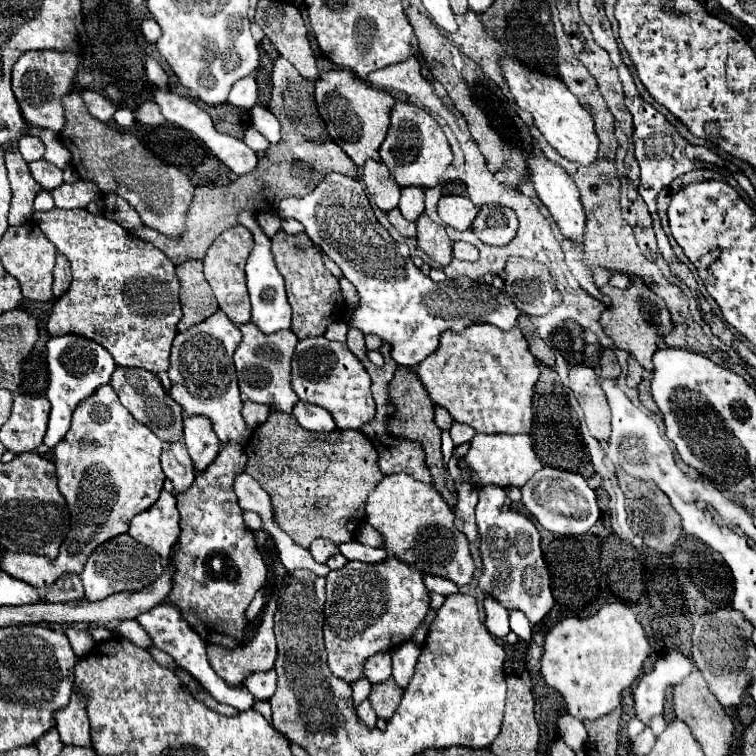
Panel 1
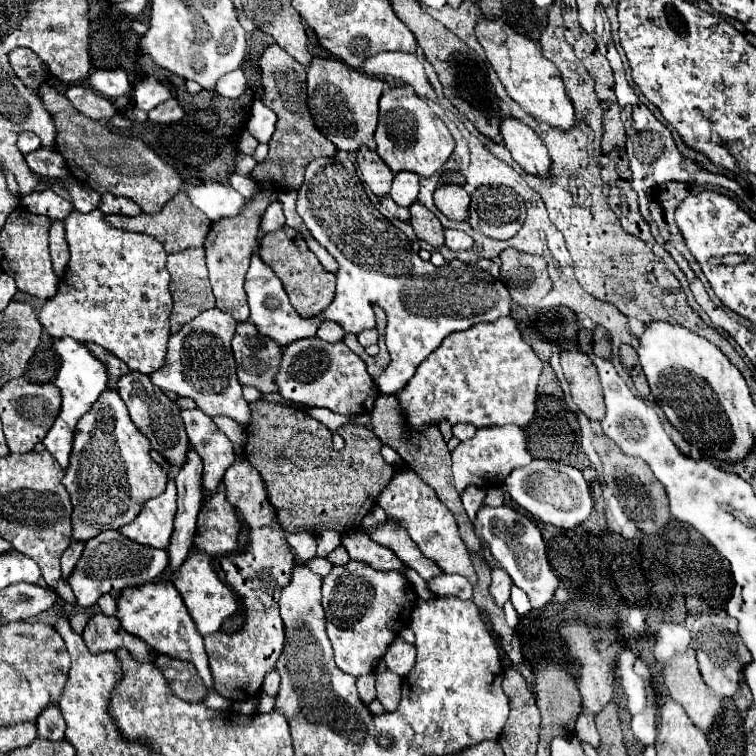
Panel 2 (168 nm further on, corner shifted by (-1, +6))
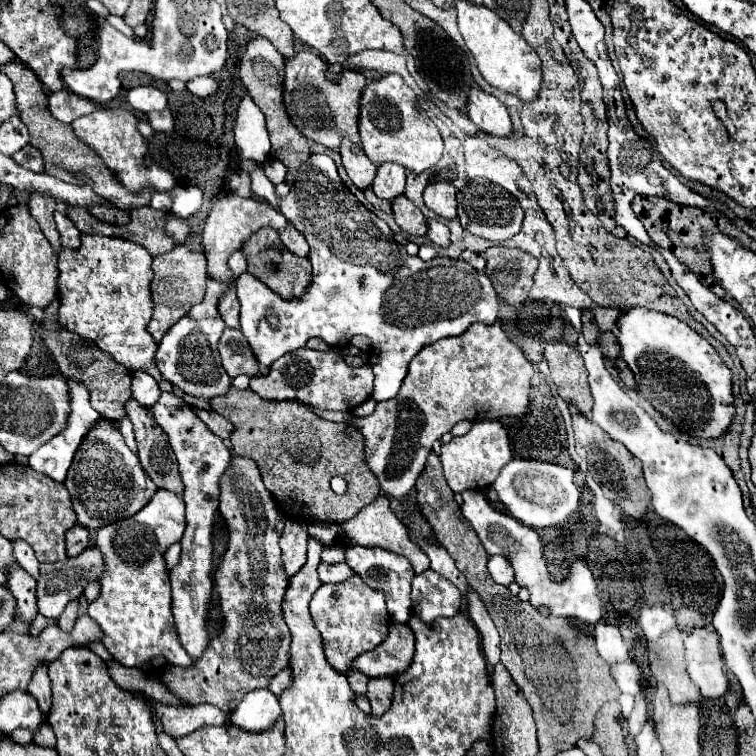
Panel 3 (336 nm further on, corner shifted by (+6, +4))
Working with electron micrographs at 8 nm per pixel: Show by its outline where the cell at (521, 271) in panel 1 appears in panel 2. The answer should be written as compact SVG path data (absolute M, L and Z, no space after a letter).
M507 248L501 258L501 282L507 286L511 298L521 306L535 306L553 288L547 264L541 256L525 254Z

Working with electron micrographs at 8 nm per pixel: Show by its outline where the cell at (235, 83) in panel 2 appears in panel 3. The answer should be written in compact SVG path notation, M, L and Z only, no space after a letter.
M200 76L200 78L192 78L186 82L186 88L196 94L196 96L208 96L212 92L218 90L218 82L214 78L208 78L208 76Z

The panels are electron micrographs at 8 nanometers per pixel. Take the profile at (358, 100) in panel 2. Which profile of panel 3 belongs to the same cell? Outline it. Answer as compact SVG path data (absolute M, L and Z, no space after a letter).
M302 50L284 62L284 92L282 102L292 124L308 138L326 148L338 150L342 138L360 144L358 136L358 106L366 78L360 72L332 66L314 52Z

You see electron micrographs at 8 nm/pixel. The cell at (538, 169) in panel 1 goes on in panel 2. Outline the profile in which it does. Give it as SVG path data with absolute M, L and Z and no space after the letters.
M503 118L501 136L513 160L527 172L543 180L551 180L551 156L543 146L539 134L517 118Z

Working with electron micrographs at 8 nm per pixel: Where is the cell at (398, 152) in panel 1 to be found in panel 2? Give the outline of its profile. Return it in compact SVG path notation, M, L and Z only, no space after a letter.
M411 86L387 88L379 100L379 124L375 132L377 154L383 162L397 172L415 172L421 178L435 174L451 156L455 140L443 120L415 94Z

